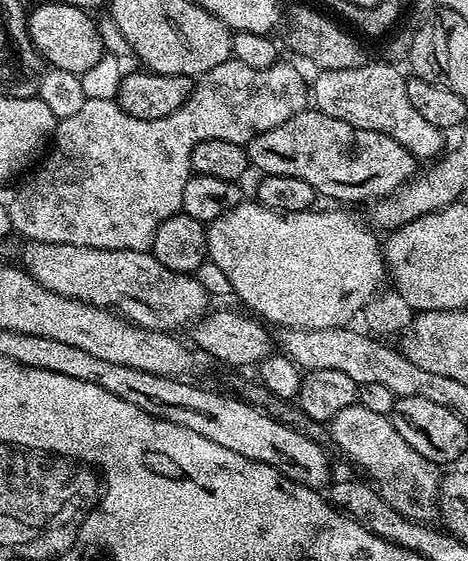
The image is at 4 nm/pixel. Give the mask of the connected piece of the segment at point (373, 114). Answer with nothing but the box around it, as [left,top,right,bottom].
[310,60,445,160]

